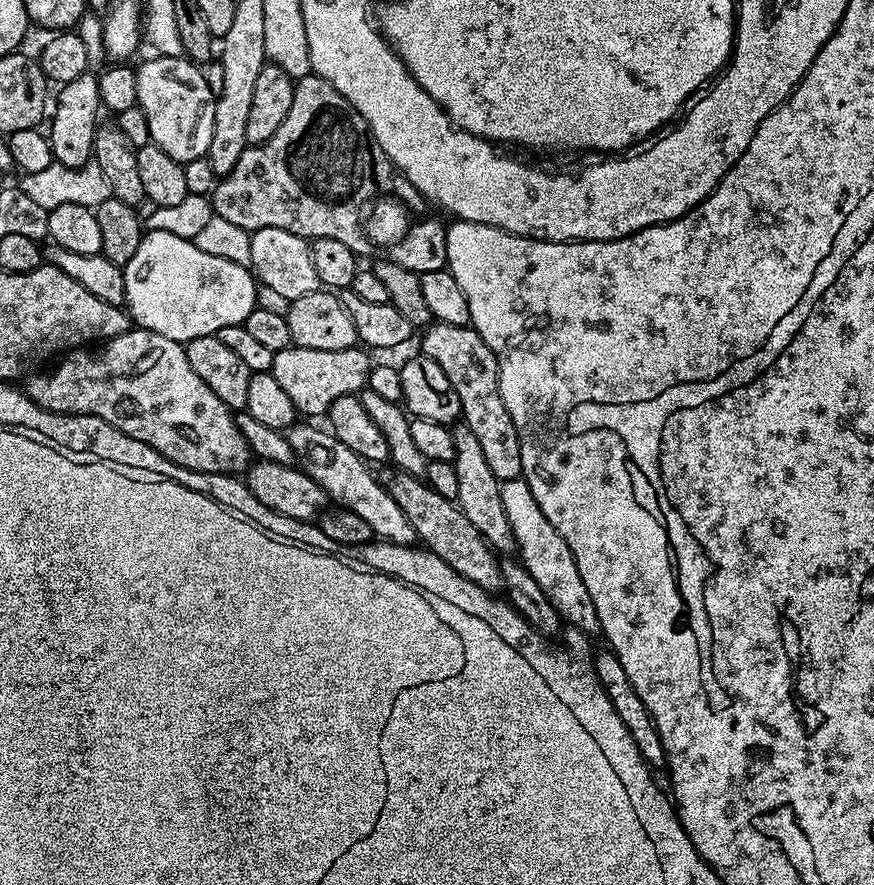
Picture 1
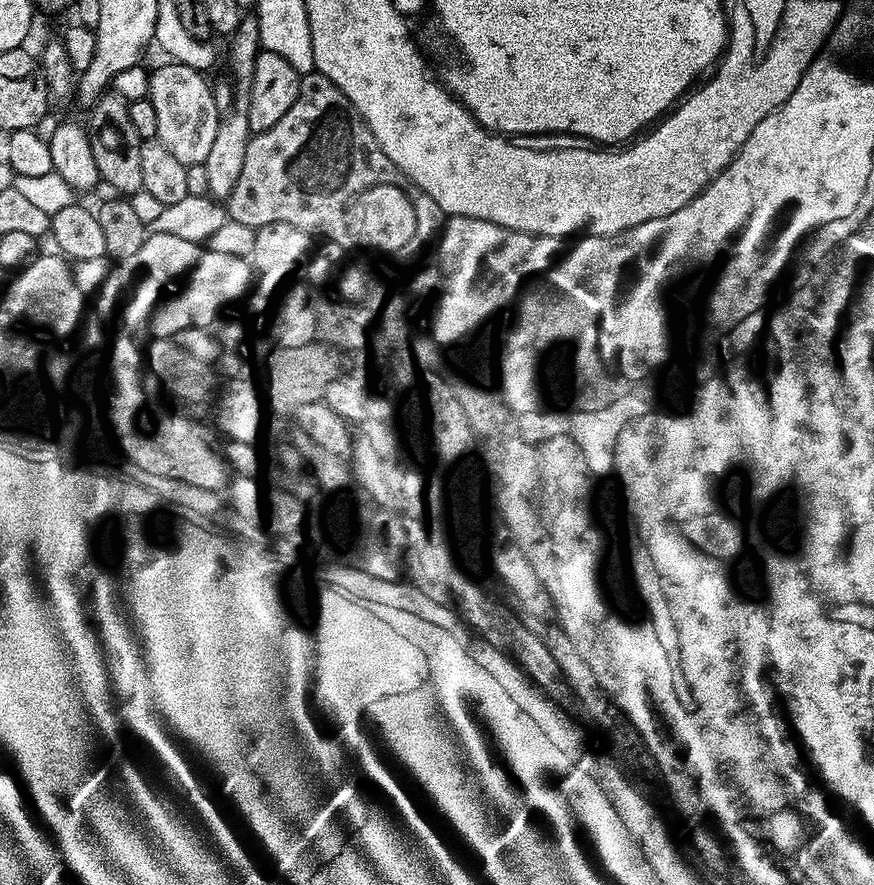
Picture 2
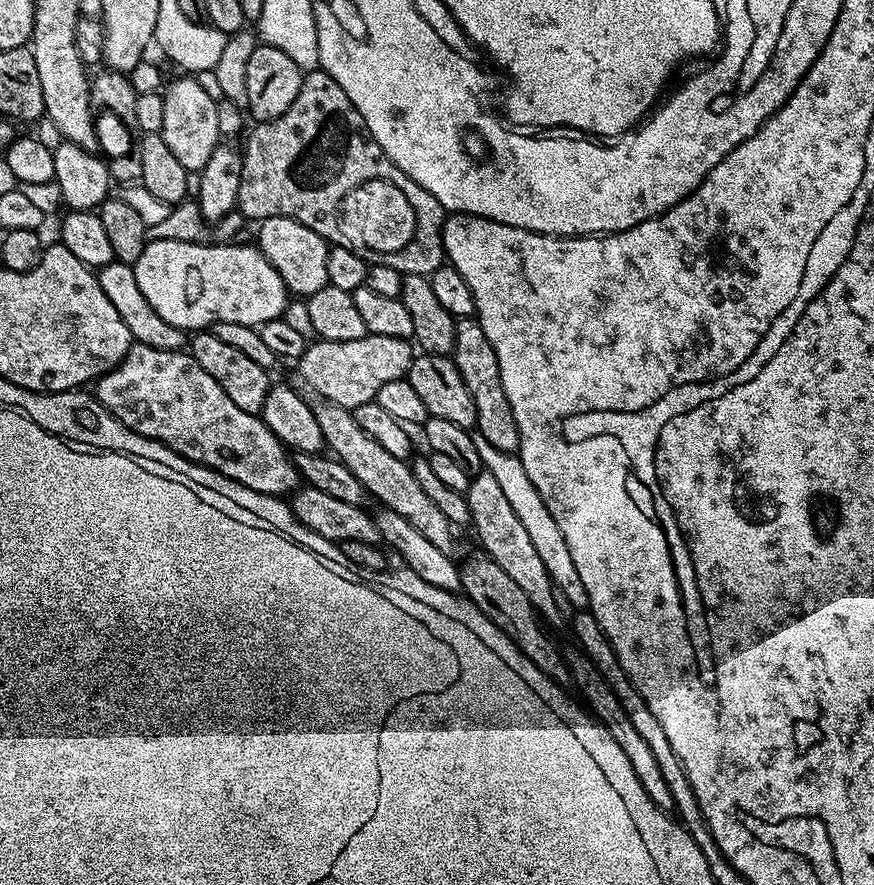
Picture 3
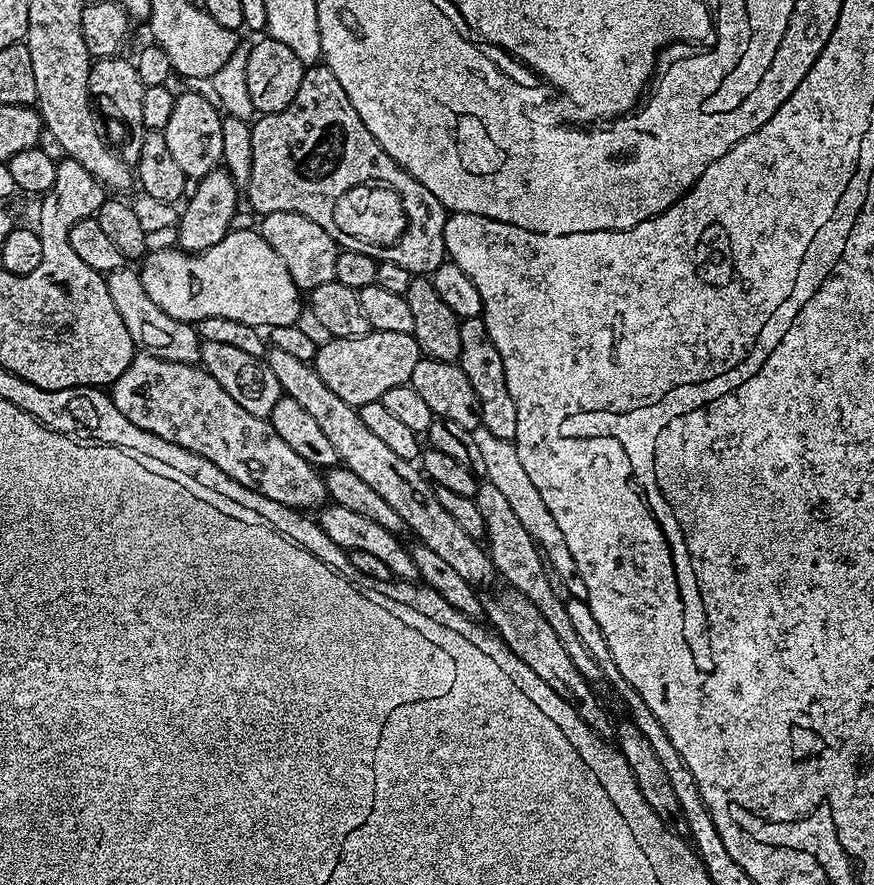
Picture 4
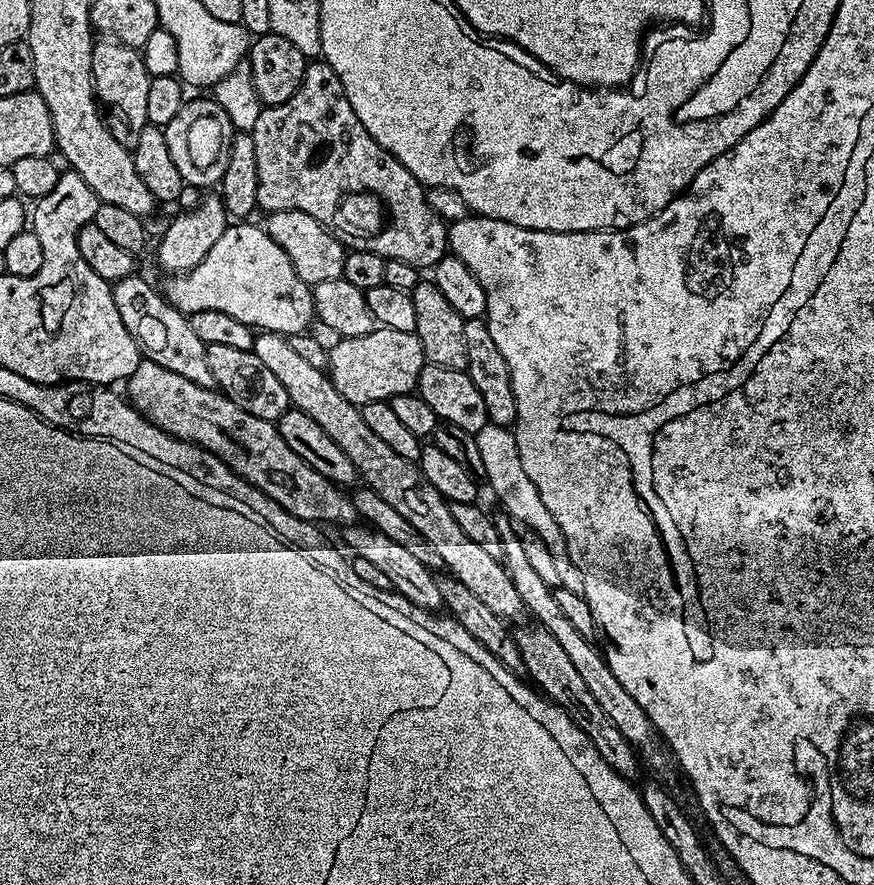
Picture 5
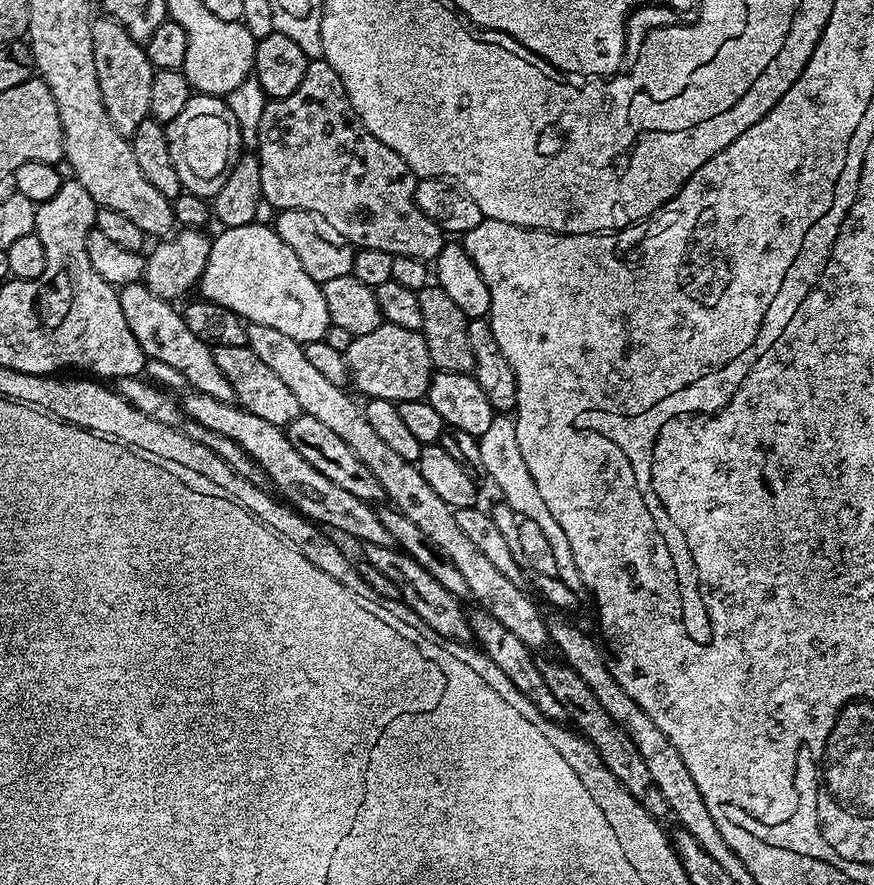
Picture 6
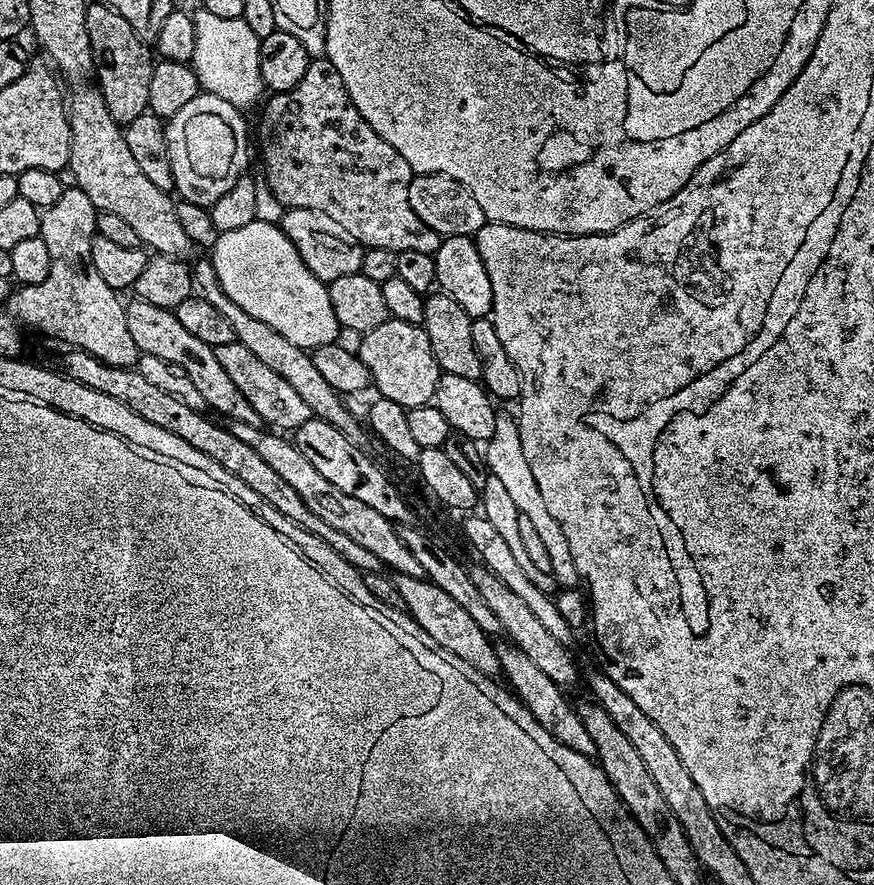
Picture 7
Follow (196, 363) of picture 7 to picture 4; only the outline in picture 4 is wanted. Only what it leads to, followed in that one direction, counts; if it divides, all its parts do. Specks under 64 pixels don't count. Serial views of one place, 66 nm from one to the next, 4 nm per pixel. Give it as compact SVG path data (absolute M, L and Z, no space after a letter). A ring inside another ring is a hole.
M125 266L107 273L108 289L114 307L122 314L122 322L126 322L126 330L130 330L130 338L141 353L166 358L166 362L182 362L196 364L200 359L200 333L187 320L175 320L146 294L146 286L142 286L139 271L135 267Z

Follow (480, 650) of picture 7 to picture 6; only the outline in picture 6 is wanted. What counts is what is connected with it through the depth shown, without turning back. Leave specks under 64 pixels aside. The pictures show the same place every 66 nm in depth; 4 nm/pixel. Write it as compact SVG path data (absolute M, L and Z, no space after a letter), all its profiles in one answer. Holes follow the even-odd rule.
M373 544L363 545L362 551L368 559L368 564L380 576L385 576L394 587L397 588L399 599L414 612L430 628L437 632L442 639L468 642L472 640L472 631L468 625L468 612L465 605L456 599L434 574L422 570L414 558L404 555L395 547L374 546Z

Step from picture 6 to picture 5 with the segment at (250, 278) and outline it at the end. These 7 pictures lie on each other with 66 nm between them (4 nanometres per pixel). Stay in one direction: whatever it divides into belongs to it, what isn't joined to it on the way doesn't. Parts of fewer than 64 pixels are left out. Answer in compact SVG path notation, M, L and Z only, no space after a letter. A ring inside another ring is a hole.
M236 222L233 223L229 228L227 228L222 234L222 238L218 238L218 242L214 242L214 247L211 248L210 254L206 254L206 258L202 261L201 264L199 264L198 266L194 266L194 270L190 270L189 272L185 272L183 274L169 275L167 277L168 281L166 281L165 284L162 284L162 291L164 293L165 300L171 302L171 304L174 305L175 308L179 310L179 312L183 312L185 314L191 314L193 312L197 312L198 310L222 310L222 314L230 314L230 318L238 318L238 322L246 322L254 330L263 330L265 332L279 332L281 336L286 337L296 336L297 334L299 334L299 332L308 332L310 328L310 326L308 326L308 323L313 323L314 320L314 313L312 311L312 290L310 285L306 282L302 282L302 278L298 278L298 274L294 270L294 266L290 262L290 258L286 258L286 250L282 250L282 246L278 246L278 242L274 242L274 238L270 238L267 231L265 231L263 227L255 228L255 226L250 223L251 222Z

